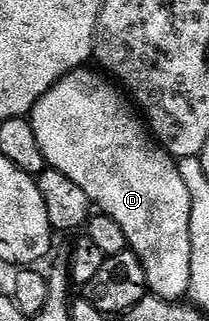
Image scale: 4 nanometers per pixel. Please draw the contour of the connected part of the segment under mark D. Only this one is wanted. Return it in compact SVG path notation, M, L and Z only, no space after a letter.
M89 69L73 70L67 76L63 76L34 104L31 121L35 128L35 137L39 140L39 148L43 148L43 156L52 169L63 172L63 176L68 176L70 180L75 180L75 184L79 184L79 188L83 188L83 192L87 192L90 203L100 213L111 216L111 220L115 220L115 224L119 224L123 228L129 241L129 249L139 256L139 260L143 264L143 272L147 276L148 293L159 296L168 302L180 302L188 295L191 284L191 192L187 192L187 184L183 184L178 159L174 158L172 154L168 154L161 147L160 142L153 137L144 117L139 113L138 107L104 73L98 72L96 69L93 69L94 71Z

